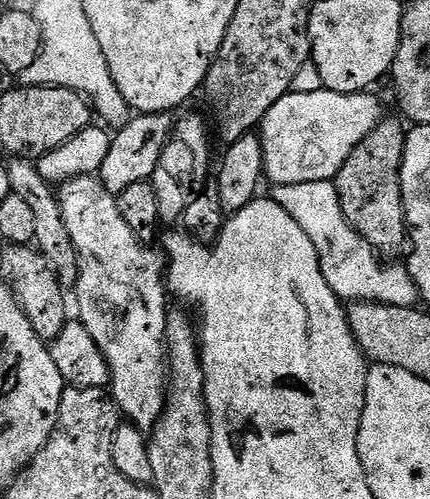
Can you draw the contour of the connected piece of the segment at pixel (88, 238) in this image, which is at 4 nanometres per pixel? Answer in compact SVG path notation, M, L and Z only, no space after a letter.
M80 175L60 183L58 200L61 219L66 225L70 241L73 242L76 260L80 266L80 276L76 279L74 288L74 307L75 310L76 307L80 310L78 321L90 333L90 337L94 337L98 349L102 349L102 357L106 357L110 398L116 404L116 410L139 431L151 432L164 407L166 390L164 338L170 304L166 294L166 275L162 270L161 256L156 256L148 245L135 235L130 225L122 221L122 213L118 213L116 195L105 189L99 178Z

